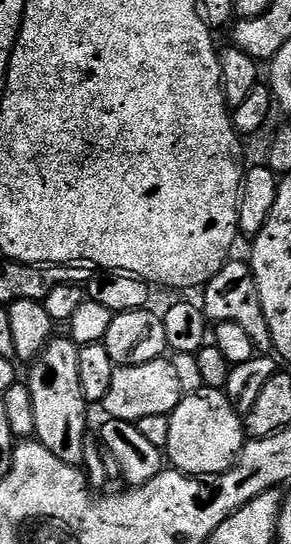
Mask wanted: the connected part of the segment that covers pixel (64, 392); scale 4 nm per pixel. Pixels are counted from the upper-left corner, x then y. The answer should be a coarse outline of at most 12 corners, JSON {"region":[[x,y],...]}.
{"region":[[52,338],[25,383],[34,439],[83,463],[89,405],[80,345]]}

